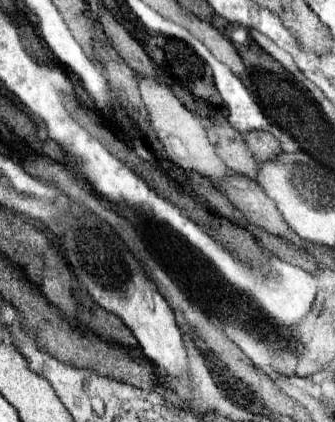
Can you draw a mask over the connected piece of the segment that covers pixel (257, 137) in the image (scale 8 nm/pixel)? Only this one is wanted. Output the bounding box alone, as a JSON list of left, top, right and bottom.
[245,131,283,163]

